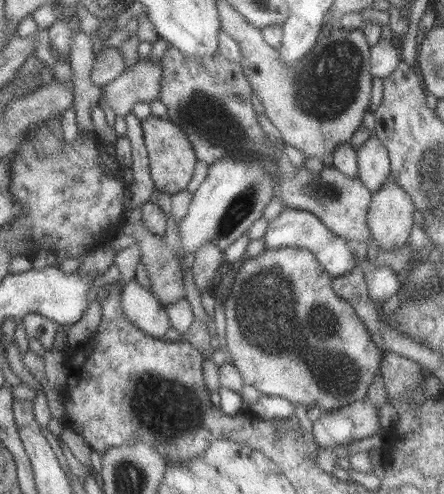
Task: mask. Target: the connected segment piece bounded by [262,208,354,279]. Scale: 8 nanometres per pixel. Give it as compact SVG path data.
M281 209L275 218L268 220L262 241L265 249L298 248L311 252L319 266L331 278L348 273L354 267L352 245L334 236L315 215L299 209Z

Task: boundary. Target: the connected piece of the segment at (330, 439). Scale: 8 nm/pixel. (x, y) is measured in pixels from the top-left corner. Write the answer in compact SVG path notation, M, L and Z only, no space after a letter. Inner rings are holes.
M363 398L333 411L321 412L313 422L311 438L319 448L345 446L381 432L380 410Z

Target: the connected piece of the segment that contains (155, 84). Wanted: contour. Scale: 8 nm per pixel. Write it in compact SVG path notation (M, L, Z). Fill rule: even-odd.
M136 59L135 65L102 87L103 100L115 115L124 117L135 103L158 99L160 74L159 61Z

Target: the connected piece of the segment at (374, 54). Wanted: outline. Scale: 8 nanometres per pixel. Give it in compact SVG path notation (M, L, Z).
M379 39L368 48L369 74L372 78L385 79L401 60L397 43Z

